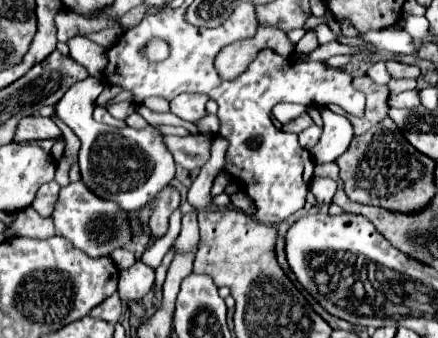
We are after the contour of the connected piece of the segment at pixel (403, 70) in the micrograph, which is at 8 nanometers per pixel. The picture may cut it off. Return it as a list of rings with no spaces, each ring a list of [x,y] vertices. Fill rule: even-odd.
[[[389,60],[387,62],[387,70],[389,70],[389,74],[393,76],[393,78],[419,78],[421,76],[421,70],[419,70],[419,66],[411,66],[411,64],[401,64],[401,62],[393,62],[393,60]]]

